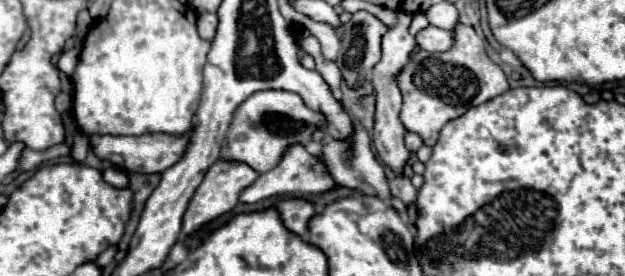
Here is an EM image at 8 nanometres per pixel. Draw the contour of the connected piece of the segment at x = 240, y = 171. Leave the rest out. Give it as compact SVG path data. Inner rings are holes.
M216 161L204 175L204 181L200 183L200 187L196 189L186 213L184 213L184 231L192 233L196 231L200 225L232 211L238 203L238 195L242 189L246 189L248 185L252 185L252 181L256 181L258 173L254 169L248 169L248 165L232 165L232 161Z

